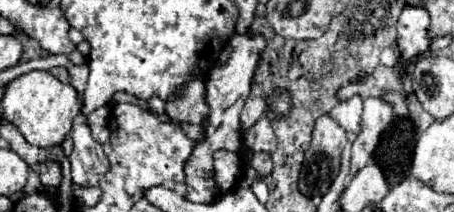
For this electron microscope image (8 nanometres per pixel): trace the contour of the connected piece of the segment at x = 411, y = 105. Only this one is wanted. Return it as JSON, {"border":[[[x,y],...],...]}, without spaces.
{"border":[[[413,94],[407,98],[407,108],[409,108],[409,116],[411,116],[411,120],[417,124],[417,128],[419,128],[421,132],[423,132],[427,126],[431,126],[431,124],[435,122],[433,116],[421,108],[419,100],[417,100]]]}

